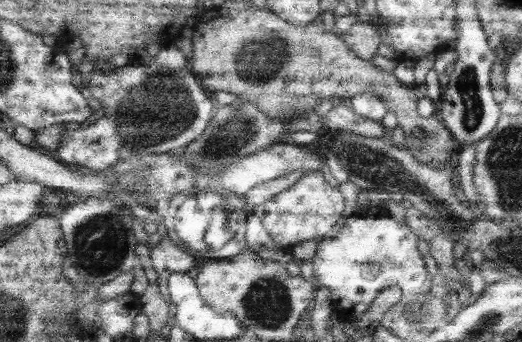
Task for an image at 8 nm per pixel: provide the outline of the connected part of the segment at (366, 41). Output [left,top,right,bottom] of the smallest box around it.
[341,21,382,62]

